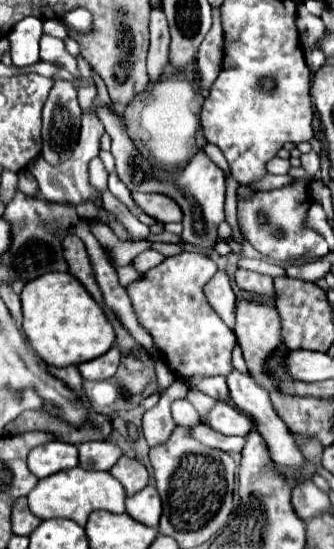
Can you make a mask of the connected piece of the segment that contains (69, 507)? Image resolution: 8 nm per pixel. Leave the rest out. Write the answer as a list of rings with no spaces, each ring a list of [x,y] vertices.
[[[74,467],[68,471],[54,473],[46,479],[38,481],[38,487],[30,491],[28,505],[30,511],[40,519],[52,519],[52,517],[66,517],[76,521],[80,527],[86,525],[88,515],[96,509],[106,509],[110,513],[124,513],[124,501],[126,491],[120,485],[118,479],[114,479],[110,473],[104,471],[84,471],[82,467]]]

